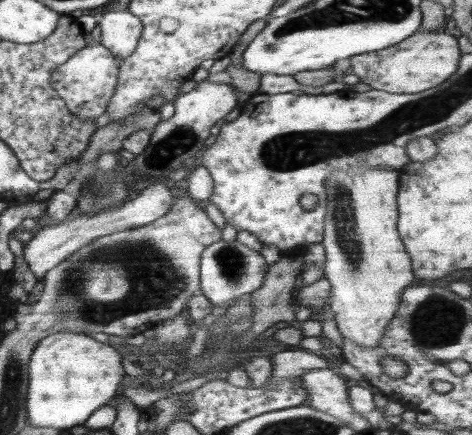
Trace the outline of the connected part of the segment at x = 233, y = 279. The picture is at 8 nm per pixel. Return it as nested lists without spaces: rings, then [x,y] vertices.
[[[220,240],[206,247],[200,260],[200,292],[214,305],[230,303],[242,296],[256,291],[264,282],[269,267],[260,251],[254,251],[238,240]]]

